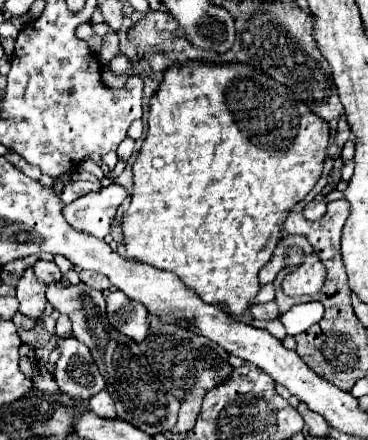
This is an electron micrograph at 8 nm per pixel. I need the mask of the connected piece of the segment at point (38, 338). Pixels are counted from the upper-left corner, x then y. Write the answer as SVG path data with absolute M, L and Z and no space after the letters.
M42 319L36 321L36 327L34 327L34 329L20 329L18 335L20 335L20 339L22 339L24 343L28 343L28 345L32 345L32 347L35 348L46 345L51 338L46 329L44 329L44 325L42 325Z

